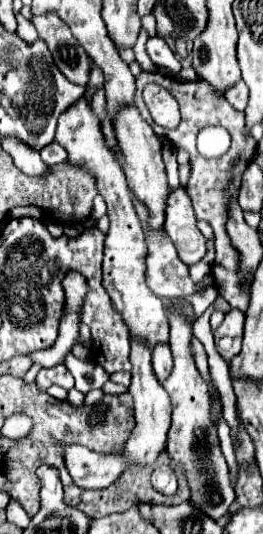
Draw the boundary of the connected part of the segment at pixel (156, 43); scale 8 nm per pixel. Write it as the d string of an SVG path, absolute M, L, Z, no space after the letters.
M150 37L146 51L150 55L150 59L158 65L158 67L166 67L170 69L174 75L180 71L180 61L176 59L176 55L172 53L172 49L168 47L168 43L160 37Z

